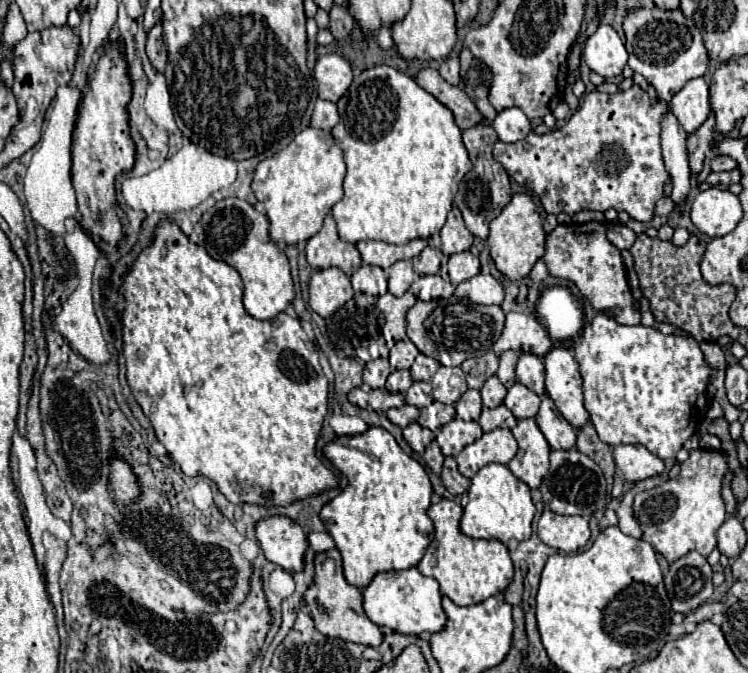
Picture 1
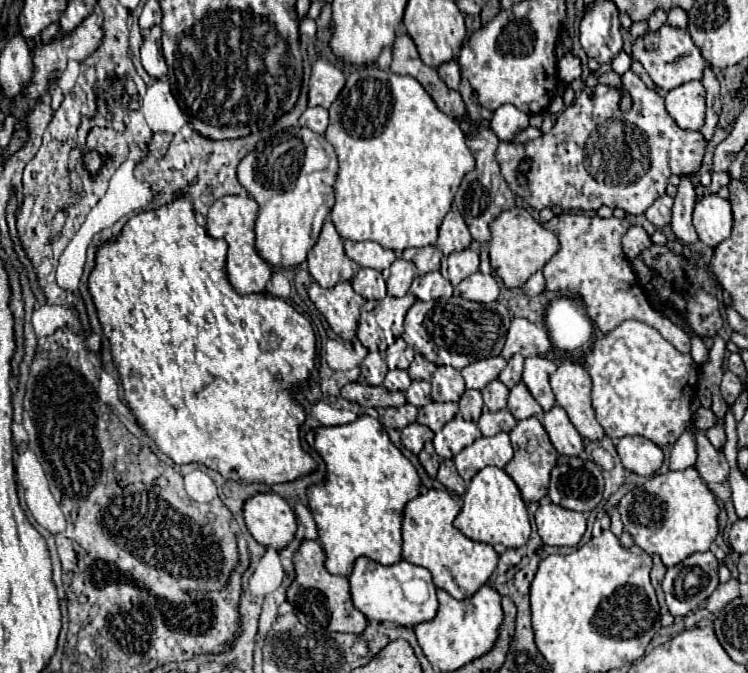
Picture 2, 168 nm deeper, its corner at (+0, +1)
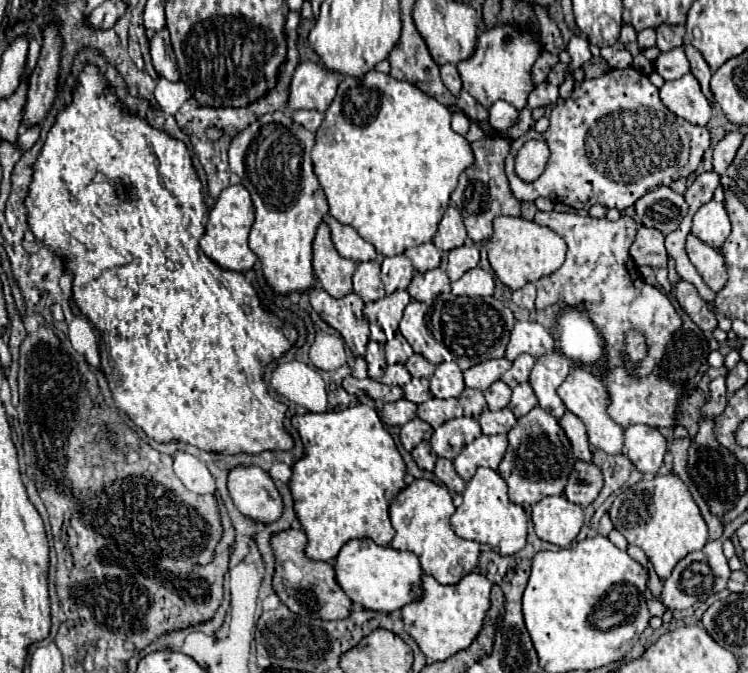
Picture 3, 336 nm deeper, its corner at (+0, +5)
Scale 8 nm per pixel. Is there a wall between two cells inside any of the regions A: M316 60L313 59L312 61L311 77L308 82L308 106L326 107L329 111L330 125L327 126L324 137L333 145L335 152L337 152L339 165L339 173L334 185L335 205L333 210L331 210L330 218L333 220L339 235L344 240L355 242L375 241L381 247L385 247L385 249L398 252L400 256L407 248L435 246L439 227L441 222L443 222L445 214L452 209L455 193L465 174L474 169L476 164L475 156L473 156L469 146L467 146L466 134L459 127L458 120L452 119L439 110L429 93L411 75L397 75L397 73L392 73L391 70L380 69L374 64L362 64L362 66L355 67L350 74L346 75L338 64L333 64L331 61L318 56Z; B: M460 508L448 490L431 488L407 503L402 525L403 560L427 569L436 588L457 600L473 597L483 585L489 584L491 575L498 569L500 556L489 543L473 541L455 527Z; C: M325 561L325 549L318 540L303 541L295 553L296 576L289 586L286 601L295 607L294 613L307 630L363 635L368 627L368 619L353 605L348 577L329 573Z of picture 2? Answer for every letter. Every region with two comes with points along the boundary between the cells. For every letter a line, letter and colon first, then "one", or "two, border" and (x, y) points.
A: two, border (347, 75), (342, 89), (328, 107), (328, 110)
B: one
C: one

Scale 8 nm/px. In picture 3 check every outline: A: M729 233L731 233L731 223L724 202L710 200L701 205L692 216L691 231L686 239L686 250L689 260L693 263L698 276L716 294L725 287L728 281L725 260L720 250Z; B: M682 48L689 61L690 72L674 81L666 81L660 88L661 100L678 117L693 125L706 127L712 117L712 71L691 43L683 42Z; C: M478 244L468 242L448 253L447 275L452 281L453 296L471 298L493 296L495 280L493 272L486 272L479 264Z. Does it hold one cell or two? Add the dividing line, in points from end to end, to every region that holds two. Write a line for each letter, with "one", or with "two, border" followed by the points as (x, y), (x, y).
A: two, border (689, 234), (693, 234), (699, 240), (702, 240), (719, 252)
B: two, border (691, 72), (698, 82), (701, 91), (710, 101)
C: two, border (477, 266), (468, 268), (452, 282)

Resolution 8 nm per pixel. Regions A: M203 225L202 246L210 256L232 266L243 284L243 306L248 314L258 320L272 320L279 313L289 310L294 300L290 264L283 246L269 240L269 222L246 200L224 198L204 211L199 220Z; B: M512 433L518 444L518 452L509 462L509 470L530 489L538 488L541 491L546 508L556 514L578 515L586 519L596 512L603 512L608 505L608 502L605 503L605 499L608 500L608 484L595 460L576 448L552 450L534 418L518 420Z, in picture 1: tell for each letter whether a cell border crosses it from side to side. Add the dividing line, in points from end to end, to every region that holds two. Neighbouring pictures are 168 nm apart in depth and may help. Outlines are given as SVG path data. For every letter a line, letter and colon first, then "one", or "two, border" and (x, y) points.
A: one
B: two, border (552, 450), (549, 453), (548, 471), (542, 477), (539, 488)

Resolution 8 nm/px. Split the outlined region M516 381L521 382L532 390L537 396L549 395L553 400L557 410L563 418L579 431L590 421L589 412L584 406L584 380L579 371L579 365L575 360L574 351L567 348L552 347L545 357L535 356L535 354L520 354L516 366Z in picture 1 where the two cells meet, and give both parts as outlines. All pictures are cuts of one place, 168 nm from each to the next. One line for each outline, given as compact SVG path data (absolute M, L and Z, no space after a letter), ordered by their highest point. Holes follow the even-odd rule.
M552 347L544 357L546 394L563 418L579 431L590 421L584 406L584 380L574 351Z
M520 354L516 366L516 381L521 382L532 390L537 396L542 397L546 394L544 357L535 354Z

